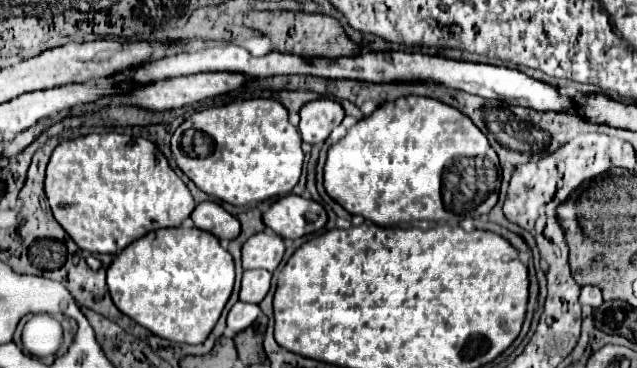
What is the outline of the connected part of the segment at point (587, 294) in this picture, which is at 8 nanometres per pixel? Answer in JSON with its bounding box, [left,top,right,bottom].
[580,286,602,308]

